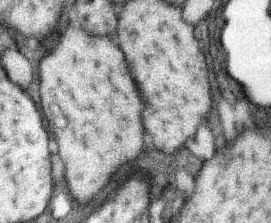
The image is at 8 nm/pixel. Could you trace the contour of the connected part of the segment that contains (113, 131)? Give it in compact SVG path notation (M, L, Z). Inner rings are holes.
M79 25L68 26L60 35L54 51L40 61L40 105L60 147L58 153L66 167L66 183L70 195L82 205L90 203L108 185L108 181L120 167L136 161L144 153L142 97L134 85L122 51L106 37L92 37Z

